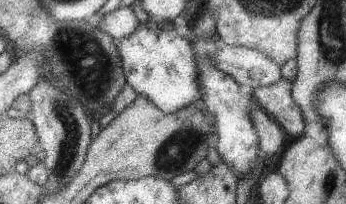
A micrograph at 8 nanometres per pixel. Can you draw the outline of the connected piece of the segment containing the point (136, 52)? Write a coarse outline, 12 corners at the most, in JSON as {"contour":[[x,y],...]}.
{"contour":[[169,21],[119,44],[128,84],[163,112],[203,104],[191,42]]}

